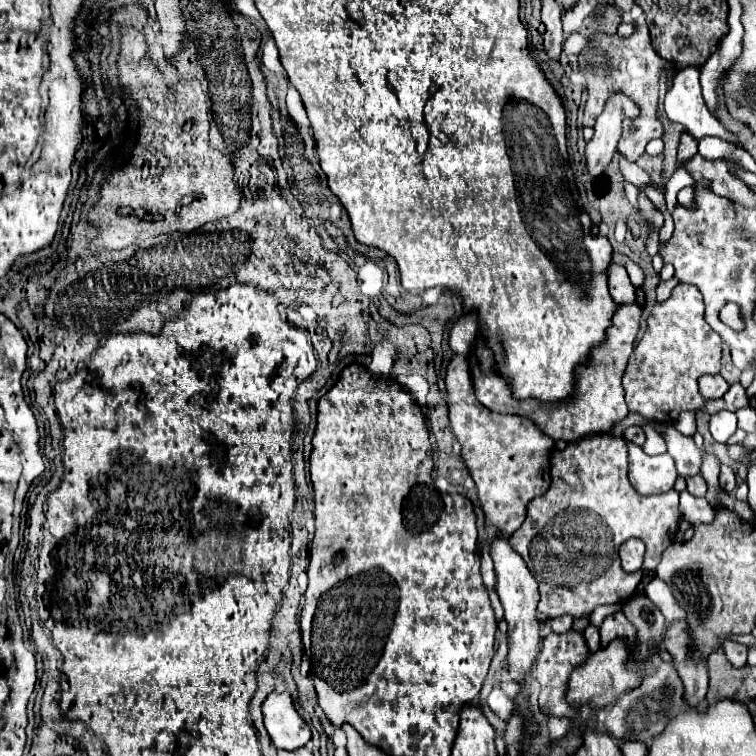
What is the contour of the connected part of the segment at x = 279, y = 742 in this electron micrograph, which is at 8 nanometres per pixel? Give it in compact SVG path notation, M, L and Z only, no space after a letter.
M271 692L263 702L263 722L277 750L297 750L311 740L311 730L297 714L287 692Z

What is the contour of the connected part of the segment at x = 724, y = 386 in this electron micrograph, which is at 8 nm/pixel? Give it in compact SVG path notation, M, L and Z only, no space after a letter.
M707 374L707 376L699 378L699 390L701 390L701 396L705 400L709 400L709 398L721 398L729 390L729 384L719 374L717 376L709 376Z

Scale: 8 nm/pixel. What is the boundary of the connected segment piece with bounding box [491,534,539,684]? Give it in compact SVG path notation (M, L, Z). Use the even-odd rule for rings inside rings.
M497 534L491 540L491 558L495 564L495 576L497 576L497 594L501 598L503 610L505 610L505 620L509 624L509 678L515 682L523 684L523 680L531 674L531 662L537 656L537 642L539 642L539 620L535 618L535 608L539 602L539 592L537 592L537 580L529 572L525 560L511 550L509 542L503 540L501 534Z

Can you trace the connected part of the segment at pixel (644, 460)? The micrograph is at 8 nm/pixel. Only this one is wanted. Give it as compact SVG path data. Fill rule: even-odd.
M629 446L629 480L639 494L659 494L671 490L677 480L669 454L647 456L643 448Z

